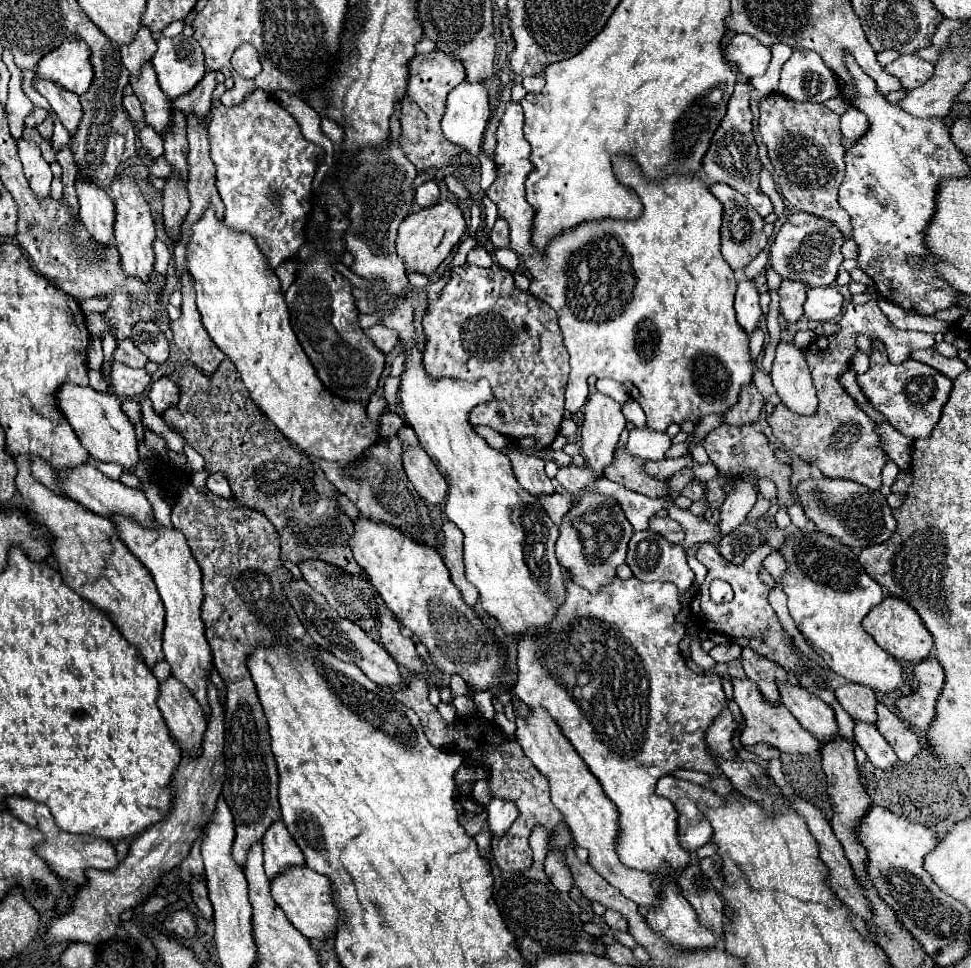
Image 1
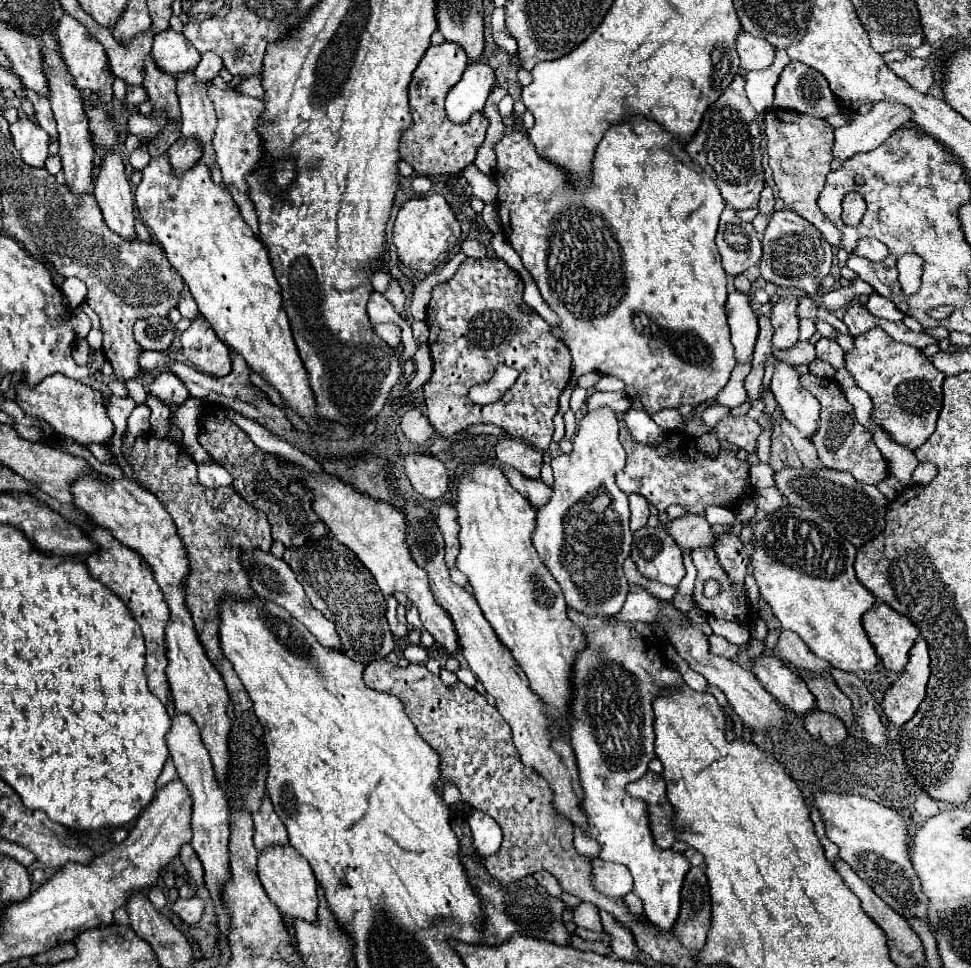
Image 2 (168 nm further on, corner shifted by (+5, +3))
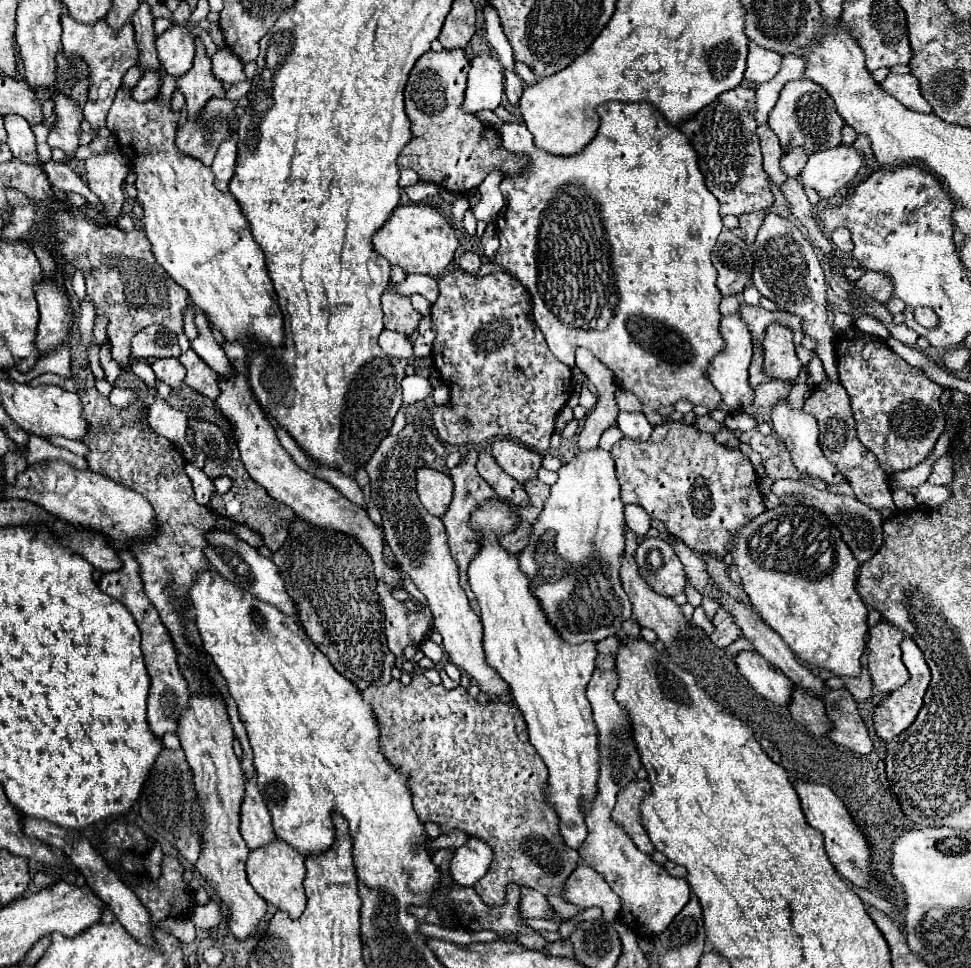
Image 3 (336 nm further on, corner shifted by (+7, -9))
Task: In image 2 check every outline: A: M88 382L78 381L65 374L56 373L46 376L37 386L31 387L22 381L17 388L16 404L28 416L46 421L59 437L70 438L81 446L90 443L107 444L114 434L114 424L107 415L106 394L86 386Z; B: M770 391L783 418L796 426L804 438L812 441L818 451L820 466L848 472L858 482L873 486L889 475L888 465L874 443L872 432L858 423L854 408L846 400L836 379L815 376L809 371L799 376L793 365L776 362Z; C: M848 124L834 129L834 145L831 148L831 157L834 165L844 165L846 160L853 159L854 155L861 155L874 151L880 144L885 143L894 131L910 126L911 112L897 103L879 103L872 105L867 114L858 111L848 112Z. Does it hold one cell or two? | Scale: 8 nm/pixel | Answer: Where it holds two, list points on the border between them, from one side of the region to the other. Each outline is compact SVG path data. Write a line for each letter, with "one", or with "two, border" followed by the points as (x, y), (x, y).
A: one
B: two, border (799, 376), (799, 383), (820, 404), (817, 428), (811, 439)
C: one

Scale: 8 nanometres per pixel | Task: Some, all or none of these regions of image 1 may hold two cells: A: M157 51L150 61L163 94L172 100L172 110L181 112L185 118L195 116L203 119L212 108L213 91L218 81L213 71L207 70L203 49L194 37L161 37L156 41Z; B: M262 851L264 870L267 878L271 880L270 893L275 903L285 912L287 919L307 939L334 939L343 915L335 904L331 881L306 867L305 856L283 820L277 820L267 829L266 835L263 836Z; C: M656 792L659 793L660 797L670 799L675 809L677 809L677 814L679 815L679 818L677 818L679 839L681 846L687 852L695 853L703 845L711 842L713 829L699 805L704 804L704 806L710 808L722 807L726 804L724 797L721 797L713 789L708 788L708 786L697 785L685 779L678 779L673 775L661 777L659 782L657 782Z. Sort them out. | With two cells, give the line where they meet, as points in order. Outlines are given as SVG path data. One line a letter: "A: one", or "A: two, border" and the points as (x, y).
A: two, border (208, 70), (192, 90), (172, 100)
B: two, border (305, 866), (292, 865), (283, 873), (279, 873), (269, 879)
C: one

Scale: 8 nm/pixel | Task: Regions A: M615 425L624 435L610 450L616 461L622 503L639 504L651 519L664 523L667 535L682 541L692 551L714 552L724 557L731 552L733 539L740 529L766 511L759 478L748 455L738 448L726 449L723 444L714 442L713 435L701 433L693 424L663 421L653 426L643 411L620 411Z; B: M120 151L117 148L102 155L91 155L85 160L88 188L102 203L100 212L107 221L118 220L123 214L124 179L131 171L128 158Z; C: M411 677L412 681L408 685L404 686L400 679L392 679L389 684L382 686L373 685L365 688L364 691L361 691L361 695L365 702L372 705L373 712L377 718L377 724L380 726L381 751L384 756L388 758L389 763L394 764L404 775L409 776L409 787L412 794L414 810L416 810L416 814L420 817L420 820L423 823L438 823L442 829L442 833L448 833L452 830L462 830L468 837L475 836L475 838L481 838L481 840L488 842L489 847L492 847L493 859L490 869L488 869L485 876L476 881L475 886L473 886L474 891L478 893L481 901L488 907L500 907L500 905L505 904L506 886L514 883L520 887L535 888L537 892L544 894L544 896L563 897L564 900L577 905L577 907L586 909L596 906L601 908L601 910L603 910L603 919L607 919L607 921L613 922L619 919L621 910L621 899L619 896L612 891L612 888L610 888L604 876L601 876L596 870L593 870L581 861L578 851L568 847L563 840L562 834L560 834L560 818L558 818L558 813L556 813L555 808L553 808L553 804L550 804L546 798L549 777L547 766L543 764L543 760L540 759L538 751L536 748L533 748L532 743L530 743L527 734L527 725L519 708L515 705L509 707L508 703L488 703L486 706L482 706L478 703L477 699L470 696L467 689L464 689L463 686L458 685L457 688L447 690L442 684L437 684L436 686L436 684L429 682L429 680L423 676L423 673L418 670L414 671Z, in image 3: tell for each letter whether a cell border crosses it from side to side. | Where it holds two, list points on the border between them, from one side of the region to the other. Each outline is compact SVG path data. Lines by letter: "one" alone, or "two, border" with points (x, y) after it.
A: two, border (653, 426), (649, 435), (643, 441), (638, 442), (624, 437)
B: one
C: two, border (581, 861), (565, 880), (563, 896)

